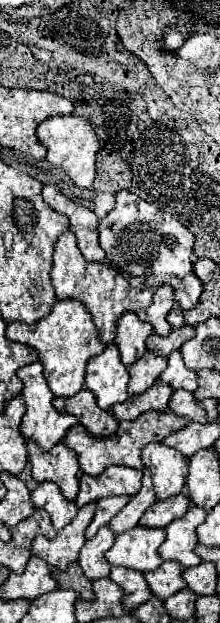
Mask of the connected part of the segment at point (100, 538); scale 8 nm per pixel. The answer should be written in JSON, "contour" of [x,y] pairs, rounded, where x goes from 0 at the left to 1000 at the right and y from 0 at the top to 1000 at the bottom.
{"contour":[[[477,843],[468,849],[450,849],[450,856],[405,865],[368,884],[359,884],[359,907],[386,920],[395,929],[432,933],[432,929],[459,929],[459,926],[495,926],[495,913],[505,907],[486,907],[486,897],[477,897],[477,884],[505,881],[523,868],[523,859],[505,856],[505,849]]]}

